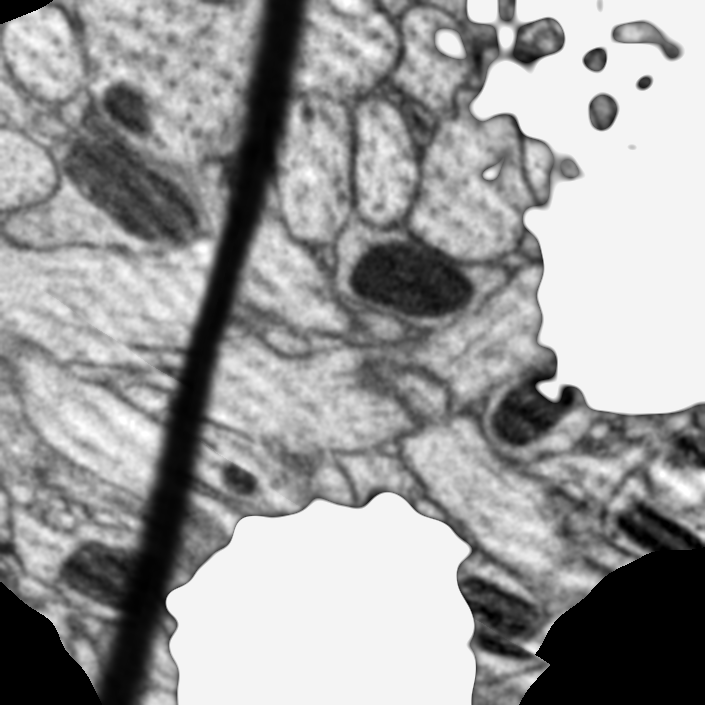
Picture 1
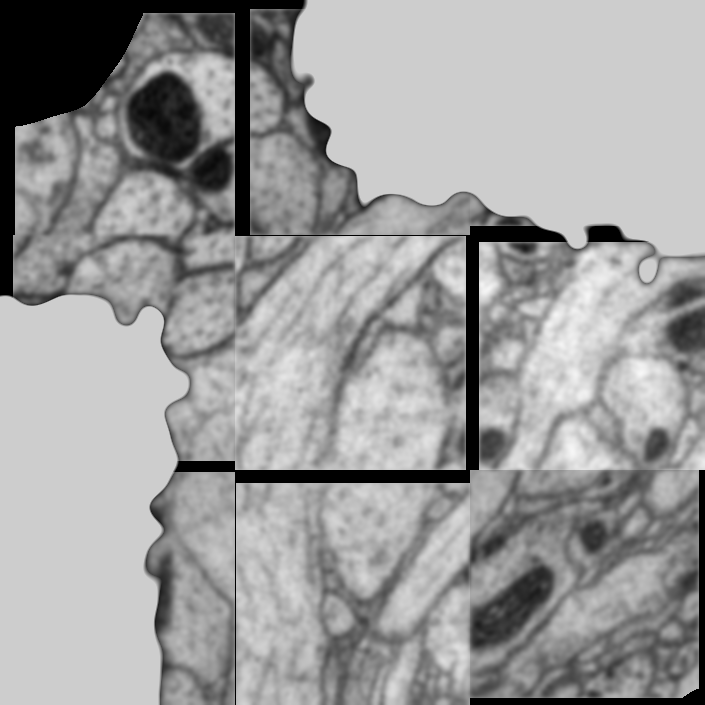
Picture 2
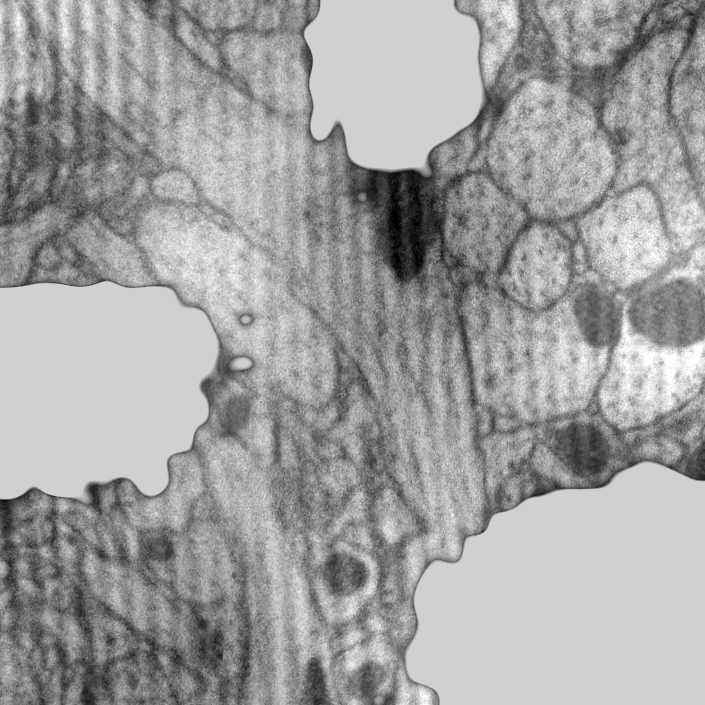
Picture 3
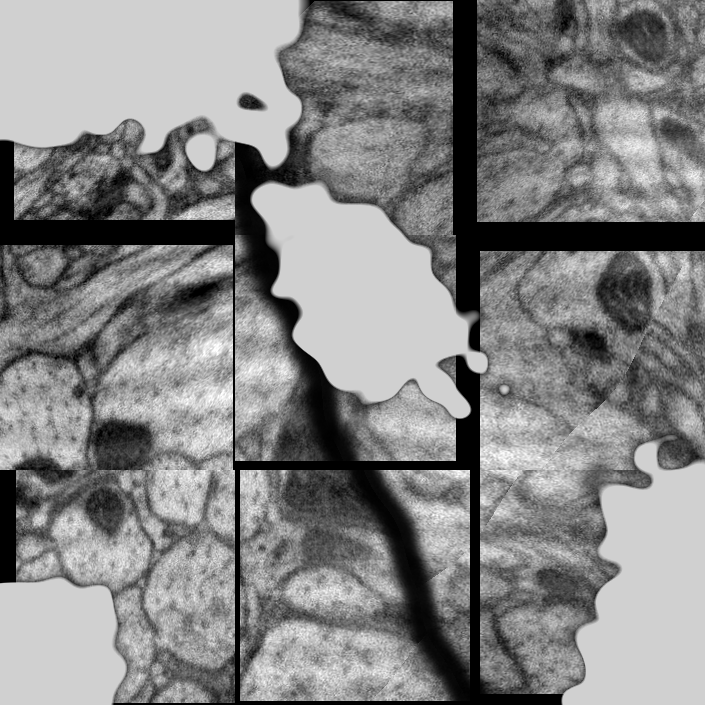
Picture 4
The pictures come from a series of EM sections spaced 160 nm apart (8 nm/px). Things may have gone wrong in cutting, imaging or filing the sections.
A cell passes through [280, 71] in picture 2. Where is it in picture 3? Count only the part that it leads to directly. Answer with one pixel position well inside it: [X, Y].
[657, 453]

